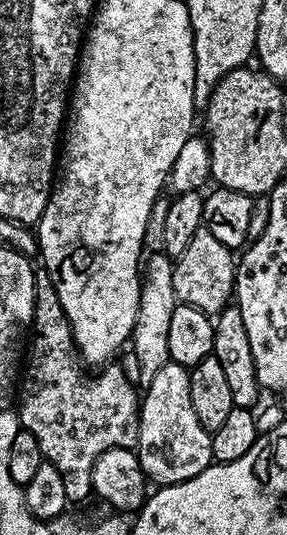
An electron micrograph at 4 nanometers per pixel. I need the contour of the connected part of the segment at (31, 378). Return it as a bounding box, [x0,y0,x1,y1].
[17,268,141,501]

